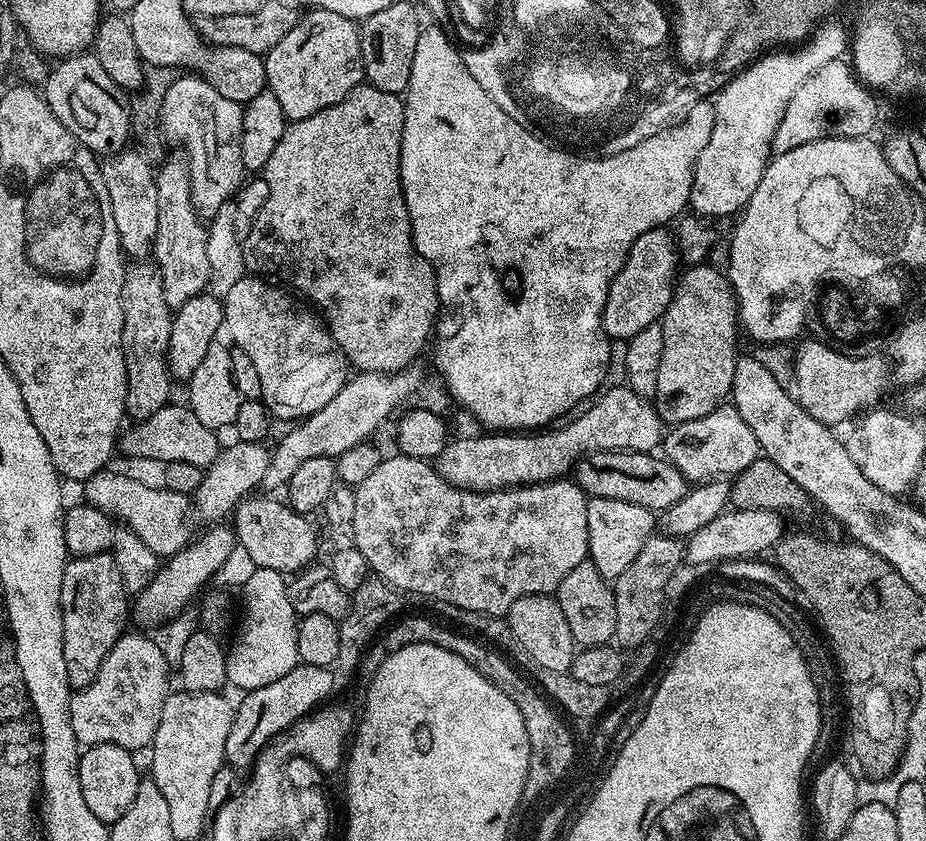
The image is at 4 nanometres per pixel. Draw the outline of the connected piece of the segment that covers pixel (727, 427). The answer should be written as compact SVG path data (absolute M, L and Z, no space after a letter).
M721 406L697 420L682 422L663 437L662 452L689 482L707 482L713 478L732 478L746 470L761 455L754 430L742 422L731 406Z

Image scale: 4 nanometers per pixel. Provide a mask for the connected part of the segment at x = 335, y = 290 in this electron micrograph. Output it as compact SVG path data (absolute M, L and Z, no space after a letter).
M361 82L354 90L350 90L350 94L346 94L346 98L342 102L338 102L334 106L326 106L326 110L318 110L318 114L310 114L310 118L302 118L301 120L293 120L287 125L282 134L282 138L278 138L278 146L274 146L274 154L270 154L270 162L266 162L266 166L262 169L262 177L268 183L268 197L264 200L264 205L260 208L260 213L256 216L256 221L252 224L252 229L247 229L246 239L244 240L244 266L249 273L255 274L261 278L271 278L273 281L279 282L281 285L289 286L293 284L302 295L308 300L313 300L317 304L315 307L322 313L323 319L328 325L328 330L332 337L336 340L337 346L344 354L344 359L357 373L362 372L399 372L400 369L409 367L413 363L412 360L420 351L429 343L430 337L433 335L436 327L436 317L441 311L440 299L438 298L438 286L436 285L436 275L432 269L432 264L422 254L418 254L418 250L414 244L412 237L412 227L410 226L410 214L406 210L406 198L402 194L402 178L400 177L400 147L402 146L402 126L404 125L404 102L397 93L387 92L386 90L378 90L370 83Z

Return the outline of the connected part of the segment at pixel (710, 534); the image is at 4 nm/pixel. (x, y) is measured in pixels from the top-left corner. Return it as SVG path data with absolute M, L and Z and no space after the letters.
M737 508L724 511L714 522L702 526L686 540L686 560L708 566L728 559L760 558L764 551L780 543L786 529L780 521L781 513L770 508Z

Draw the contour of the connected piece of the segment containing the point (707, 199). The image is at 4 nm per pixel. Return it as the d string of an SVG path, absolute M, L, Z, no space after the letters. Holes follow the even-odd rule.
M821 22L811 35L791 50L773 50L737 73L714 96L714 130L710 142L698 154L688 203L701 218L735 217L758 190L762 174L773 155L772 139L794 90L831 60L839 60L849 51L850 32L840 24ZM793 51L793 52L790 52Z

